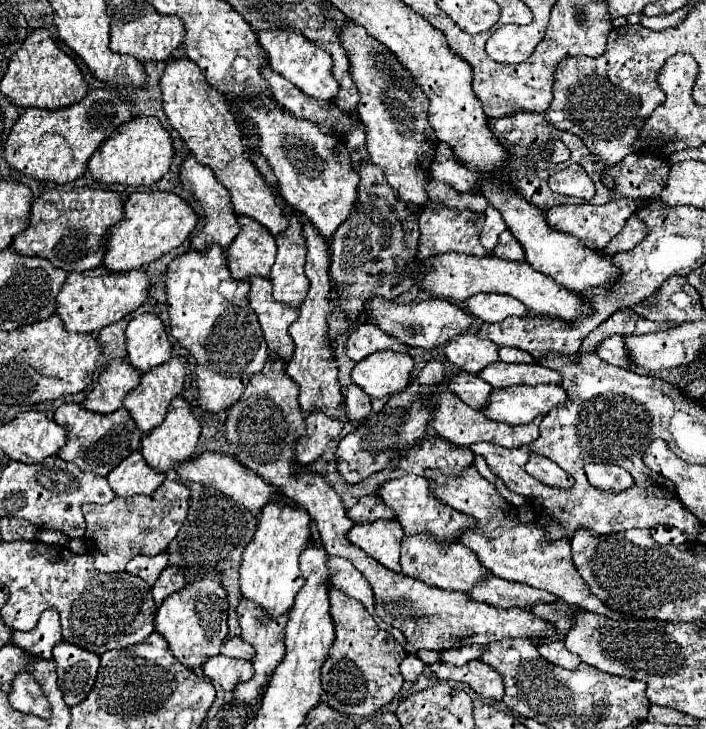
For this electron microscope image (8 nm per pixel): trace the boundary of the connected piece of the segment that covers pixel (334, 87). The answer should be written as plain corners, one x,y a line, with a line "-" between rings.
287,28
287,30
265,30
257,32
259,44
263,50
269,52
269,66
271,70
279,72
283,78
293,82
301,92
317,98
317,100
333,100
337,96
339,84
331,72
333,68
333,58
329,52
323,48
315,46
309,42
297,28

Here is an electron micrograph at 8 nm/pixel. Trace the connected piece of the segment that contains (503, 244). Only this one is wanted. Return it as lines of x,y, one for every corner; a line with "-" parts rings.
505,230
499,236
499,242
497,242
495,250
493,250
493,256
503,258
503,260
519,260
521,262
525,258
525,252
523,252
521,244
513,238
513,234
509,230

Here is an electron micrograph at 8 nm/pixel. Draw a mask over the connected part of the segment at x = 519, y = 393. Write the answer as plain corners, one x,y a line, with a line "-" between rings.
557,384
493,388
483,414
495,422
529,424
537,416
545,416
553,406
563,404
563,400
565,390

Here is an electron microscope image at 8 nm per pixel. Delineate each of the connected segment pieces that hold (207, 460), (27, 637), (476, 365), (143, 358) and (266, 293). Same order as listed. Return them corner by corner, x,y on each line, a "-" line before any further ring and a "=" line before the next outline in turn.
203,452
203,454
197,454
193,456
191,460
185,460
181,464
175,464
175,474
179,476
179,480
183,484
187,482
195,482
195,484
205,484
205,486
211,486
219,492
223,492
227,498
243,504
249,512
253,514
259,514
261,508
271,500
271,498
277,498
279,492
261,480
261,476
257,476
255,472
251,472
249,468
245,468
241,462
235,460
235,456
229,456
229,454
221,454
221,452
=
45,610
37,622
37,626
29,632
13,632
11,644
23,648
25,652
31,652
43,660
51,658
51,650
55,644
63,640
61,624
59,624
59,612
57,610
=
461,334
453,338
445,348
445,356
451,364
469,374
479,374
483,368
499,360
497,346
487,340
477,340
477,334
=
141,314
133,318
125,330
127,360
141,372
149,372
171,358
171,342
165,326
155,314
=
253,276
249,278
249,284
251,284
251,290
247,298
259,318
269,352
279,354
281,358
285,358
285,362
289,362
295,344
287,328
289,324
293,324
293,320
297,320
297,310
273,300
271,284
267,278

